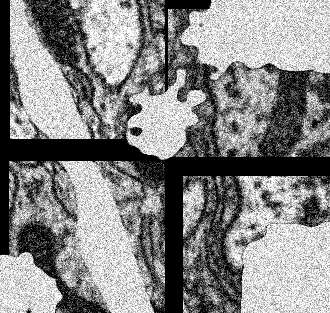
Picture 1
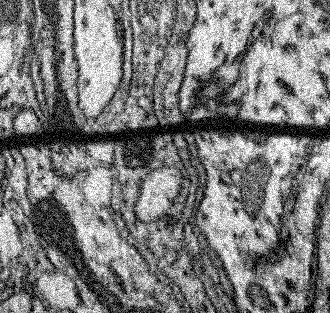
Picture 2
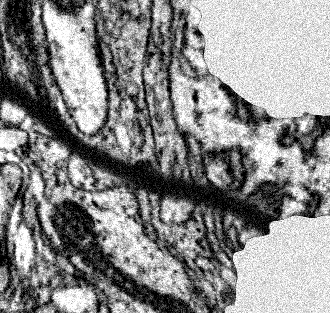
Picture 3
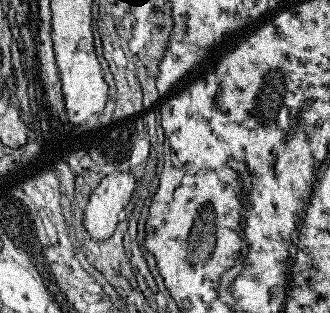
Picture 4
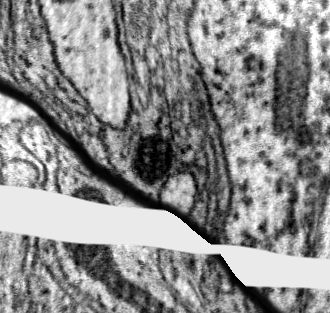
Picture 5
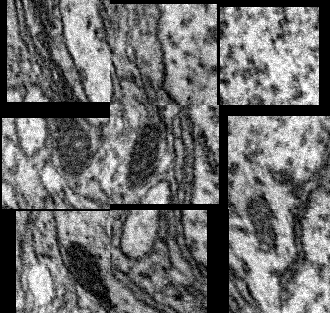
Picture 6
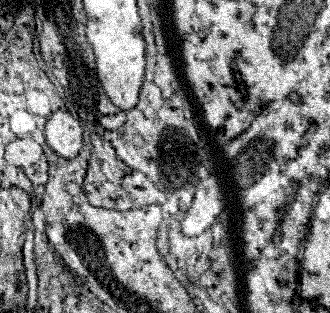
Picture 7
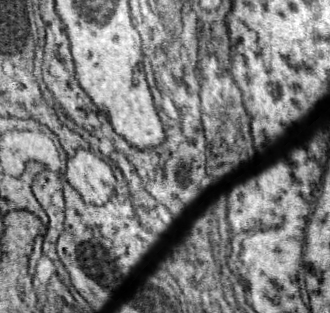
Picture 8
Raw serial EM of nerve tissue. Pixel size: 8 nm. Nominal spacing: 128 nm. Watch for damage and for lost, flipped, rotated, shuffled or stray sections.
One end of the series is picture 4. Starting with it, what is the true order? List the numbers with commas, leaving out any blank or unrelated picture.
4, 6, 2, 3, 7, 1, 5, 8

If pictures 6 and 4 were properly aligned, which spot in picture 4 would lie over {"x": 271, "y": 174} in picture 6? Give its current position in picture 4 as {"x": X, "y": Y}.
{"x": 231, "y": 153}

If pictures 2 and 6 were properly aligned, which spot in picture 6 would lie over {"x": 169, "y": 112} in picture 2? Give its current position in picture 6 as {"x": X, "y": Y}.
{"x": 168, "y": 98}

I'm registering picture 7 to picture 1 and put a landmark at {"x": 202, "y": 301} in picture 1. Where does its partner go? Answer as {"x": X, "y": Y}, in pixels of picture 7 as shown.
{"x": 227, "y": 288}

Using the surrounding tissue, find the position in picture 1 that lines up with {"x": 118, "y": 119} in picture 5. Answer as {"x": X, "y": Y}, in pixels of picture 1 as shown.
{"x": 121, "y": 85}

